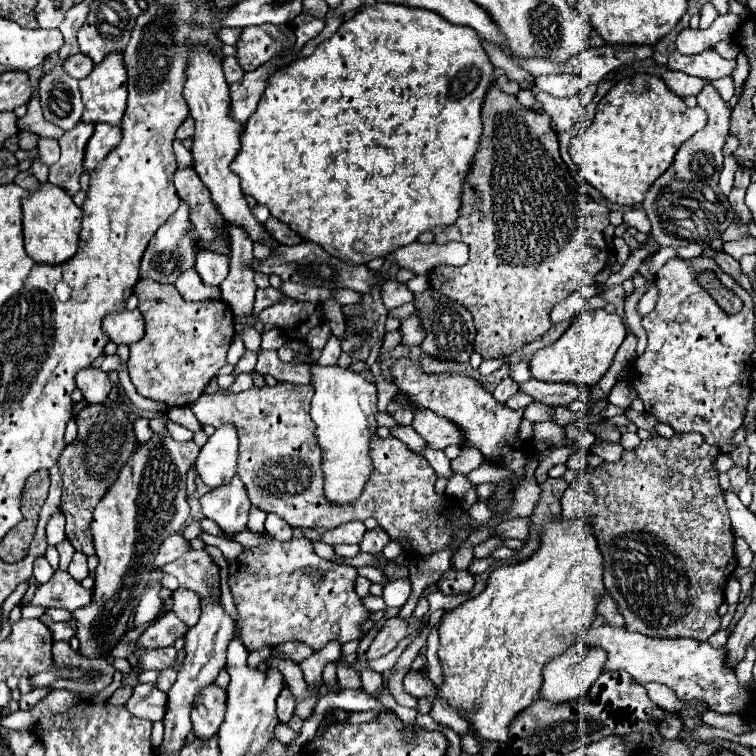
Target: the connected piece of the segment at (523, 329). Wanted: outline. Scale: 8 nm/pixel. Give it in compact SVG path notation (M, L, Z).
M493 84L493 88L489 88L481 112L483 112L481 114L483 116L483 134L481 134L481 144L479 144L479 150L475 154L475 162L473 162L473 168L469 172L469 178L465 178L461 214L459 214L455 224L451 224L451 226L437 226L437 228L431 230L437 244L465 242L471 248L469 250L469 260L467 260L465 266L459 266L459 268L457 266L445 266L445 264L443 266L435 266L429 272L429 284L431 284L433 290L437 290L437 292L445 294L447 298L463 304L471 312L473 324L475 324L475 330L477 330L475 342L473 342L475 352L479 352L483 358L497 358L497 356L503 356L503 354L509 356L511 352L523 348L527 342L533 342L535 338L543 336L551 328L549 312L551 312L551 308L557 302L565 300L573 292L580 292L578 289L583 288L583 286L590 286L590 290L593 290L594 293L595 274L601 272L607 266L607 262L609 262L609 248L607 248L607 242L603 238L603 230L609 224L609 208L599 204L599 202L595 202L591 196L579 192L579 186L577 186L575 178L569 174L567 164L559 156L557 132L553 130L553 122L551 122L551 116L547 112L539 112L537 114L535 110L521 106L515 96L509 96L509 94L501 92L495 84Z

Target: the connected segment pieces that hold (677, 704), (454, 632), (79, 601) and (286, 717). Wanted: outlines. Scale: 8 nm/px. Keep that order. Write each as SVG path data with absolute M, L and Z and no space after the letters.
M647 684L645 688L647 688L649 698L651 698L655 704L659 704L661 708L671 710L671 712L677 712L677 714L679 714L681 710L685 710L685 708L683 708L683 702L673 694L671 688L661 686L661 684Z
M553 520L545 524L541 546L529 560L493 570L487 588L479 596L469 598L443 616L437 656L445 674L439 686L439 696L469 722L469 728L477 738L487 742L507 742L511 722L539 696L543 668L553 656L561 656L571 646L577 632L587 632L591 628L597 596L605 592L601 576L603 558L587 522Z
M57 570L53 578L47 584L39 584L35 596L29 600L31 606L53 606L53 608L65 608L69 612L75 612L77 608L83 608L93 602L93 588L83 588L69 572Z
M285 686L281 690L281 696L277 698L277 716L281 722L289 722L293 718L293 708L295 708L295 696L289 690L289 686Z

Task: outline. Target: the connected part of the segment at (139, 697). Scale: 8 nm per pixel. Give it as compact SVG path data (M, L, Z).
M139 684L125 706L137 718L147 718L151 722L163 720L167 712L167 694L155 684Z

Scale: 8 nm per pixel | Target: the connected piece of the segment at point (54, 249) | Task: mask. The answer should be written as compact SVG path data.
M45 182L21 202L23 208L23 236L27 254L41 264L61 264L77 252L77 238L81 228L83 210L75 206L71 196L59 186Z

